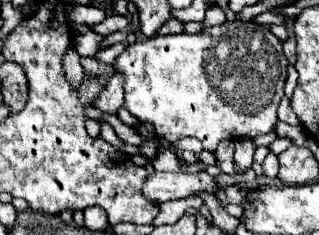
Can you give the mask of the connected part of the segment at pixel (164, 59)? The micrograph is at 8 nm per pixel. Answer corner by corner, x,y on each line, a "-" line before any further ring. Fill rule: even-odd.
225,22
221,26
203,28
199,34
181,32
135,42
115,58
113,70
125,78
123,106
141,124
151,124
155,134
171,144
177,144
185,136
195,136
201,140
203,150
215,152
221,140
255,138
273,130
287,78
287,58
281,50
281,42
271,30
255,30
255,22

